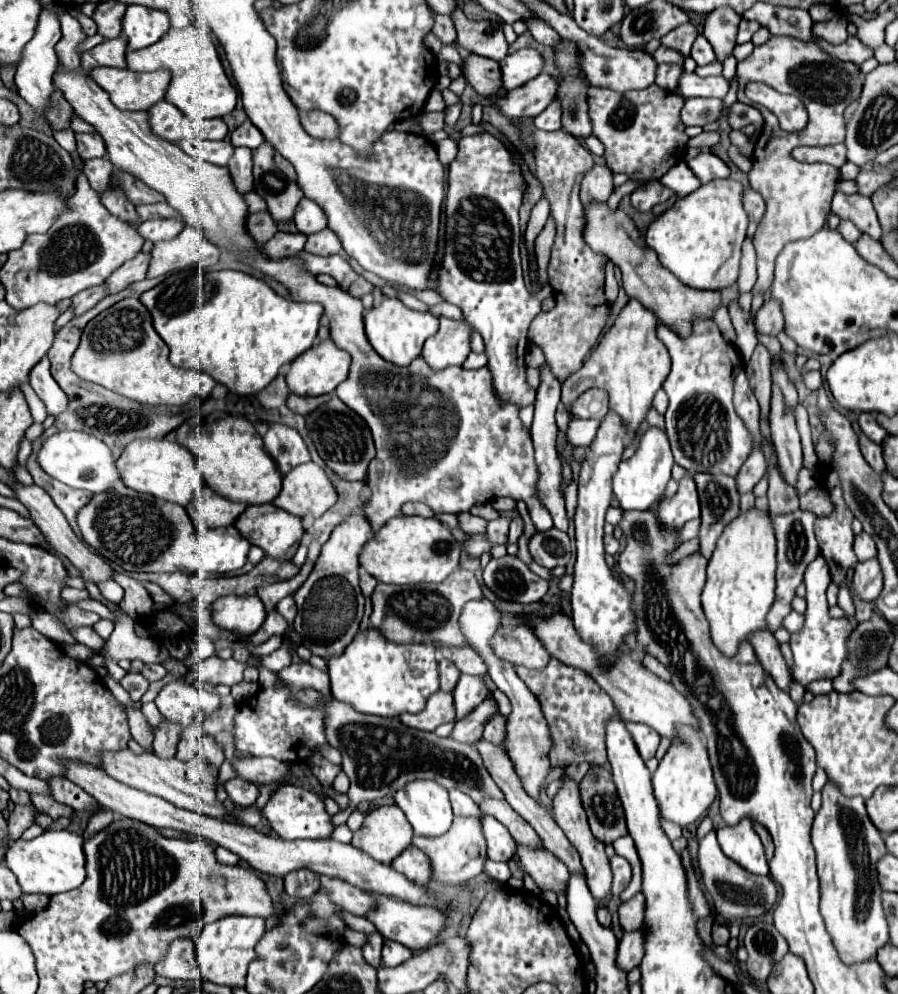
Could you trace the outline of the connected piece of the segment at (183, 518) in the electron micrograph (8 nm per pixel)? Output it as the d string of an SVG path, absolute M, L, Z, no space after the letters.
M130 487L124 491L108 491L94 495L86 507L78 513L78 527L84 541L104 559L116 563L124 571L206 571L206 573L230 573L246 563L250 543L238 533L234 525L208 529L206 537L200 537L194 529L186 509L178 503L170 503L148 493L138 493Z

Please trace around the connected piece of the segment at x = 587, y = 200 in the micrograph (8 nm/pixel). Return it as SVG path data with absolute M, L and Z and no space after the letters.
M594 165L592 173L586 173L580 189L580 201L584 207L590 207L592 203L606 203L608 197L614 191L612 183L612 171L608 167Z

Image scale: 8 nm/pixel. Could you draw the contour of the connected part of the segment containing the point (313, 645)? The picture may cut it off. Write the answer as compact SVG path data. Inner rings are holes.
M364 513L348 515L324 543L322 553L304 581L304 585L294 593L298 605L298 615L294 619L294 629L302 637L302 645L308 647L314 655L330 659L354 639L358 633L360 619L364 615L364 595L358 585L358 553L366 543L372 527Z

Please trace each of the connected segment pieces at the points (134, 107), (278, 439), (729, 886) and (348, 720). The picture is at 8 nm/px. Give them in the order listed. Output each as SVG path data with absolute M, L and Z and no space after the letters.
M96 67L90 77L110 93L112 103L126 111L148 111L166 97L170 71L158 69L152 73L136 73L130 69Z
M272 423L264 435L264 447L276 461L278 469L286 475L294 465L308 463L310 453L302 437L294 427L288 427L284 423Z
M712 829L698 841L698 869L702 875L702 883L706 893L712 897L716 913L728 921L736 921L742 917L760 917L762 913L770 911L776 901L776 885L770 877L758 877L742 869L738 863L728 859L718 841L716 831Z
M332 699L326 705L326 739L332 747L340 749L342 769L350 779L350 807L346 813L352 813L362 801L374 803L390 797L402 789L402 785L416 779L432 779L444 789L460 789L476 803L482 801L482 797L502 797L502 791L486 771L484 761L474 747L458 745L458 741L442 739L434 733L410 729L398 719L366 717L350 709L350 705Z

